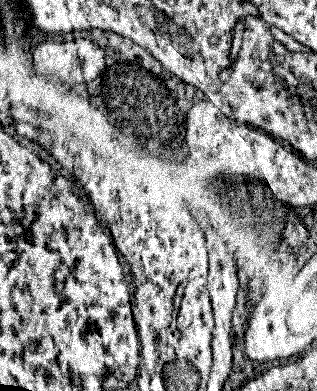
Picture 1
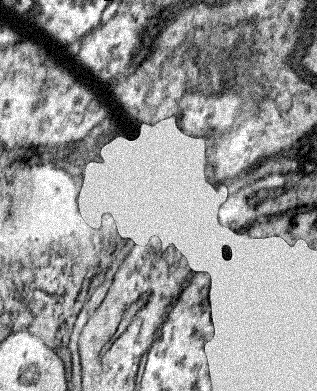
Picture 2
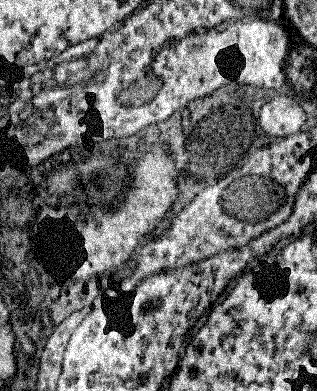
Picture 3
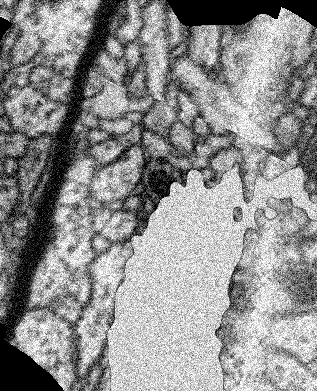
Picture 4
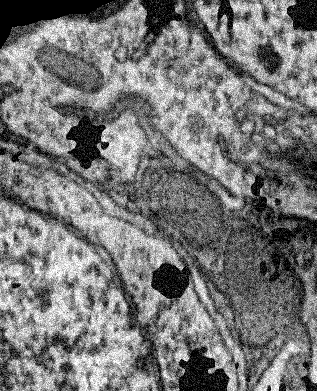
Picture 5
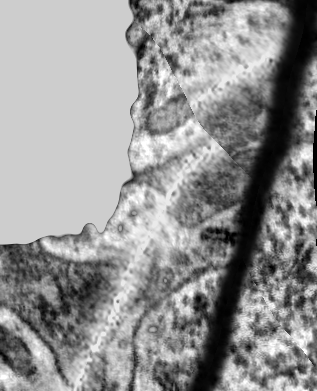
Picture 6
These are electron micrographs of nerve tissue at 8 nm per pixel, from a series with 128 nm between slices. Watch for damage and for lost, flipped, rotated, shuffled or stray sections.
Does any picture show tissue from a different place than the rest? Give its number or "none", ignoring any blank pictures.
4

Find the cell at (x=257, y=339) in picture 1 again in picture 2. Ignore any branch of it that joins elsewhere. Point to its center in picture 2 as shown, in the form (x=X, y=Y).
(x=23, y=366)

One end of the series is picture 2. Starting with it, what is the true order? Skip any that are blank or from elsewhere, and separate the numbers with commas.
2, 5, 1, 6, 3

